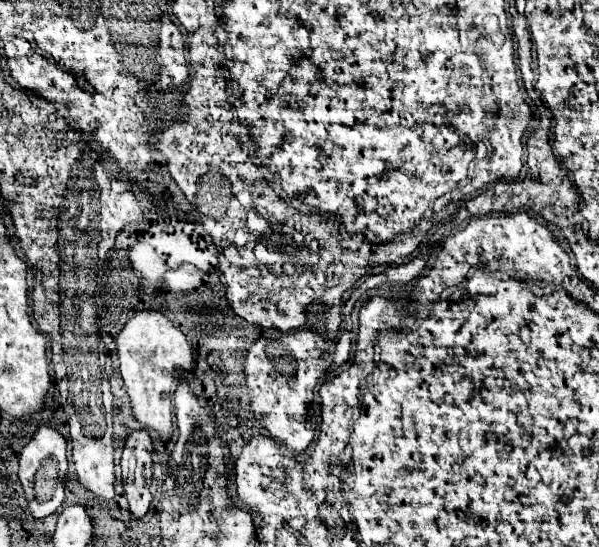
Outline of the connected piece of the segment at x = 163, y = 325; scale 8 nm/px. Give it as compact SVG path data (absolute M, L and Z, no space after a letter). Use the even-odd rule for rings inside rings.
M137 310L115 336L117 342L117 358L119 372L125 380L127 394L131 398L131 406L135 418L153 428L161 440L169 440L173 434L173 404L171 396L177 386L179 374L193 370L191 346L185 340L185 334L173 326L173 322L159 310Z

